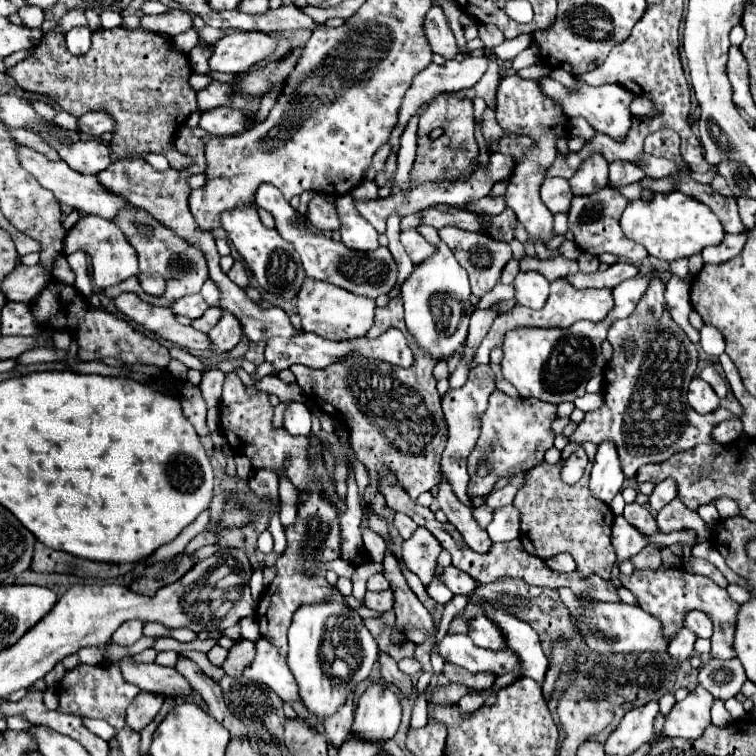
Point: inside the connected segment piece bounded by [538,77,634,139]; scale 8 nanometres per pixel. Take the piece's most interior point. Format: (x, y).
(605, 107)

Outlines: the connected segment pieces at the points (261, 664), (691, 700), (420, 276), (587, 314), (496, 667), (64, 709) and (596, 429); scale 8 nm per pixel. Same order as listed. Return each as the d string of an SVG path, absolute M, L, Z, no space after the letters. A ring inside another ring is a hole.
M262 637L256 641L256 657L244 669L244 677L252 679L252 681L266 683L284 701L298 701L300 699L294 675L290 673L286 659L280 657L276 647Z
M700 685L688 693L688 697L676 703L668 715L662 735L696 739L710 723L710 709L714 697Z
M418 225L416 231L426 241L440 245L440 249L436 257L429 257L424 265L418 265L402 285L406 329L418 347L422 347L434 361L442 361L458 351L458 347L466 341L470 313L474 311L470 303L470 285L466 271L454 259L452 251L440 241L438 231L428 225Z
M558 277L554 281L550 281L550 297L546 301L546 305L538 311L532 311L528 307L520 307L516 305L514 309L502 313L496 317L488 337L482 341L482 345L476 351L476 357L472 361L472 365L478 363L488 363L490 361L490 351L494 347L502 347L504 343L504 335L512 329L518 327L542 327L542 329L550 329L550 327L558 327L564 329L580 319L588 319L588 321L600 321L606 317L606 313L612 309L612 291L610 289L576 289L566 277Z
M446 635L440 643L440 655L470 673L490 671L496 675L512 673L514 677L520 677L520 659L512 649L482 649L474 645L468 635Z
M116 663L78 665L78 667L66 671L66 675L62 677L56 691L60 697L60 705L58 705L60 713L72 713L72 715L90 717L90 719L104 719L116 729L122 729L126 707L138 695L138 687L124 681L124 677L120 675L120 669L116 669Z
M652 277L650 285L644 291L634 313L628 319L614 321L612 327L608 329L608 341L614 347L614 357L608 361L608 367L604 371L604 393L606 393L604 405L596 411L586 413L584 421L574 431L574 437L570 437L570 441L574 439L574 443L584 443L584 441L600 443L604 439L614 441L618 447L618 455L620 455L626 477L634 477L638 467L642 467L644 463L664 463L674 453L690 451L700 443L714 445L714 439L712 439L714 427L718 423L734 417L728 409L722 409L722 407L718 407L712 413L700 415L688 405L688 399L686 399L688 383L696 375L698 351L696 351L696 345L688 339L688 335L680 329L680 325L674 323L668 307L664 305L666 303L664 291L666 291L666 283L658 277ZM628 339L632 339L636 343L636 349L632 355L626 355L626 351L624 351L624 343Z

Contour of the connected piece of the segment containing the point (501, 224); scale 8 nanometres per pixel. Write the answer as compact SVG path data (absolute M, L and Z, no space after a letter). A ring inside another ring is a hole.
M506 207L500 215L478 215L478 217L482 219L482 225L484 225L482 233L504 243L510 243L514 239L516 215L512 213L510 207Z

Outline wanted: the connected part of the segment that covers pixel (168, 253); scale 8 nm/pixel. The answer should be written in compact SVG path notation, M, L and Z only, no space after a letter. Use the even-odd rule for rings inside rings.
M128 203L124 209L120 209L118 215L116 215L116 219L112 219L112 223L116 223L116 225L122 229L122 233L124 233L126 239L128 239L128 243L136 249L138 261L140 261L140 271L144 271L144 273L160 273L160 275L166 279L166 291L164 291L164 295L160 295L160 297L152 297L152 295L148 295L148 293L142 289L138 277L130 277L130 279L126 279L122 285L116 285L116 287L112 287L112 289L106 289L106 295L108 295L108 297L118 297L122 291L132 291L132 293L140 295L144 301L152 303L152 305L168 307L174 299L180 299L180 297L184 297L184 295L192 295L192 293L198 293L198 291L200 291L202 283L208 279L208 263L206 263L204 253L202 253L198 247L194 247L192 243L184 241L184 239L178 237L172 229L168 229L164 223L156 221L146 209L136 207L136 205L132 205L132 203ZM136 223L152 225L152 227L154 227L152 237L150 237L150 239L148 239L148 237L142 237L142 235L136 231Z

